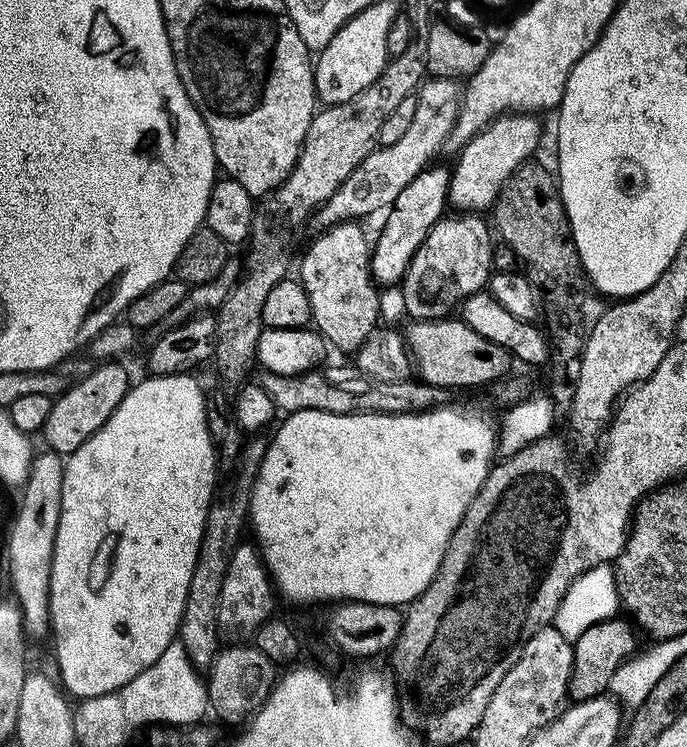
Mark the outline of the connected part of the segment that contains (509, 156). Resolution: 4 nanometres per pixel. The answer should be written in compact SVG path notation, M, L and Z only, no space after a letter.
M514 112L497 116L459 149L456 165L451 165L452 181L448 203L464 214L476 214L491 209L502 186L521 164L531 161L540 144L540 124L535 115Z

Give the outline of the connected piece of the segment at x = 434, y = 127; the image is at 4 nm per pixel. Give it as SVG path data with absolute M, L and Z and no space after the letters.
M439 78L425 79L424 83L418 89L416 96L416 109L414 110L414 119L411 120L410 126L406 129L406 134L402 134L402 138L398 138L398 142L393 144L385 144L378 146L367 156L362 163L350 174L350 178L346 178L335 194L323 204L315 213L315 223L320 223L321 229L332 227L334 224L349 221L351 218L360 218L356 216L372 216L375 212L383 213L392 207L394 198L398 198L398 194L402 194L402 190L406 190L406 186L410 182L414 182L414 178L422 169L429 167L433 163L432 158L436 151L445 143L449 143L452 128L456 124L456 119L460 116L460 105L462 103L462 88L457 81L441 80Z

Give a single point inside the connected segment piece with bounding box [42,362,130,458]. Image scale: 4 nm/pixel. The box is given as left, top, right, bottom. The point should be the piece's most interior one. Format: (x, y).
(82, 409)

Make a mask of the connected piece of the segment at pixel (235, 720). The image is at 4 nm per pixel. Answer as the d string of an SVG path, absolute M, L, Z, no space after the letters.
M232 642L221 647L216 660L206 674L208 707L211 715L228 724L240 726L266 702L278 679L277 665L262 650L248 642Z

